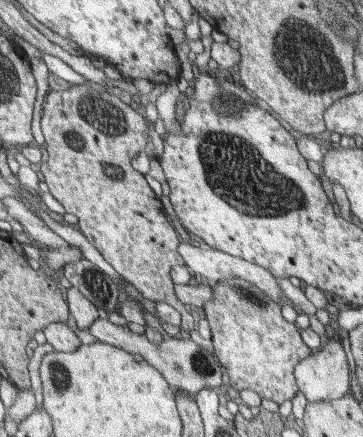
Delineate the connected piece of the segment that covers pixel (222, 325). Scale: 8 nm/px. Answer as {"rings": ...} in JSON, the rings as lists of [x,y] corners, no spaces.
{"rings":[[[231,277],[211,286],[215,295],[214,299],[205,303],[201,313],[209,322],[214,353],[228,373],[232,381],[231,387],[236,387],[240,391],[248,389],[248,391],[260,393],[266,400],[287,406],[299,391],[295,368],[302,360],[313,355],[314,349],[310,349],[304,343],[300,328],[294,322],[290,323],[284,319],[282,305],[276,303],[272,297],[268,297],[262,288],[239,277]]]}

